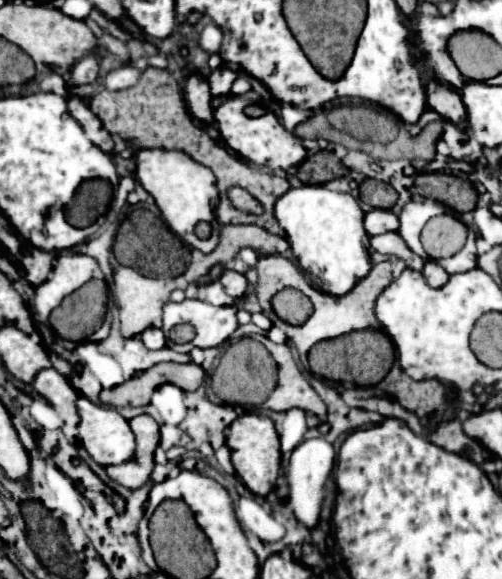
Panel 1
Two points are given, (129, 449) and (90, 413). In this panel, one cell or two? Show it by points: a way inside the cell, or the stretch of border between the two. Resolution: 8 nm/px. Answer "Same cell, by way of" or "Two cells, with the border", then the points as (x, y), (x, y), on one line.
Same cell, by way of (105, 432)

